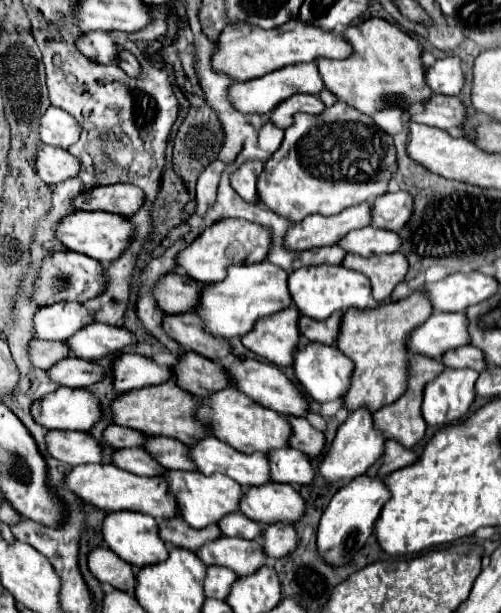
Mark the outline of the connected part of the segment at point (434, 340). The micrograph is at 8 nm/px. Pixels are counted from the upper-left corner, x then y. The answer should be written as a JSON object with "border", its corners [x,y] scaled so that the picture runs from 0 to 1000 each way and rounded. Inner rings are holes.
{"border":[[[864,509],[864,515],[824,538],[812,571],[816,577],[848,577],[856,584],[876,584],[892,571],[916,568],[936,561],[936,522],[928,512],[892,512],[892,509]]]}

